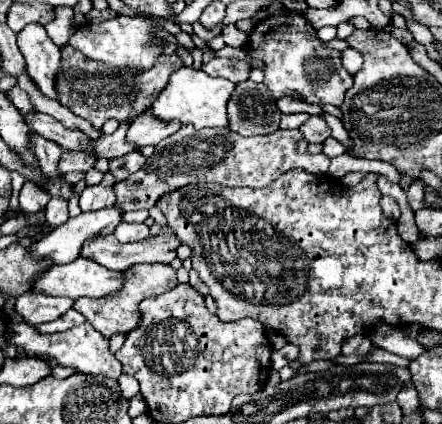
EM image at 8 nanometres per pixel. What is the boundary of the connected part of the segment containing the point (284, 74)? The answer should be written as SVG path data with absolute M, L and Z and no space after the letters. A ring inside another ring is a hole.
M284 12L280 16L268 16L256 24L250 34L248 54L264 60L264 84L278 100L282 96L300 94L310 104L334 104L340 106L346 90L352 86L352 76L340 64L340 52L328 50L318 40L314 28L298 12Z

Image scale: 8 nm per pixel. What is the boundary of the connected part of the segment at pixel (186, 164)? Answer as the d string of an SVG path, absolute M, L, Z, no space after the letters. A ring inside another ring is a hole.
M182 126L172 136L164 138L154 154L146 160L144 168L134 172L128 180L116 182L116 204L120 212L128 210L150 210L156 200L172 192L174 188L182 188L186 184L198 182L214 182L220 186L250 186L262 188L272 184L278 176L292 168L302 168L312 174L326 174L330 166L330 158L324 154L308 154L306 140L298 130L276 130L266 136L250 136L244 138L230 128L200 128Z

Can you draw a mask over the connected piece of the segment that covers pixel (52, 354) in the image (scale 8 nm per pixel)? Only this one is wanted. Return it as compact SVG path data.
M10 322L6 330L6 340L20 346L28 356L46 356L50 362L74 368L80 374L92 374L92 376L104 376L118 380L122 376L122 364L116 360L116 356L108 350L110 342L104 338L94 326L80 324L66 332L56 334L40 334L34 326L28 326L24 322Z

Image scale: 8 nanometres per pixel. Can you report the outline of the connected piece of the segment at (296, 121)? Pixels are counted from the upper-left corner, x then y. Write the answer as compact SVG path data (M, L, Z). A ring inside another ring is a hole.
M284 114L280 120L280 128L298 128L308 118L310 118L310 114Z

